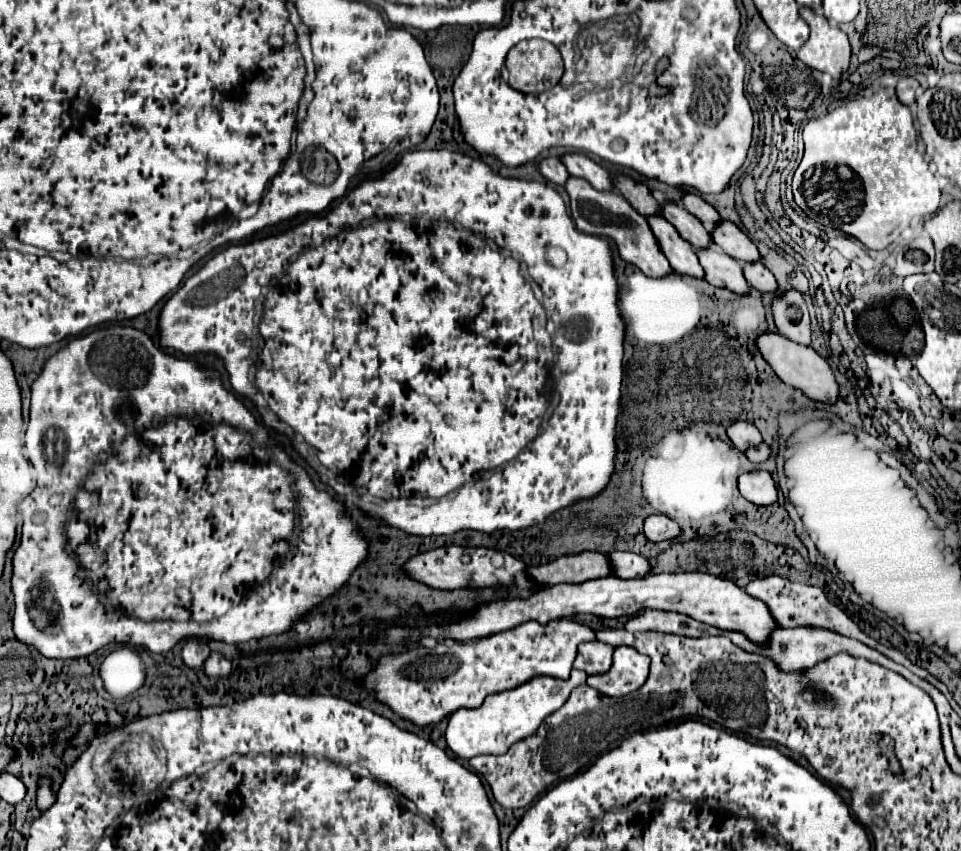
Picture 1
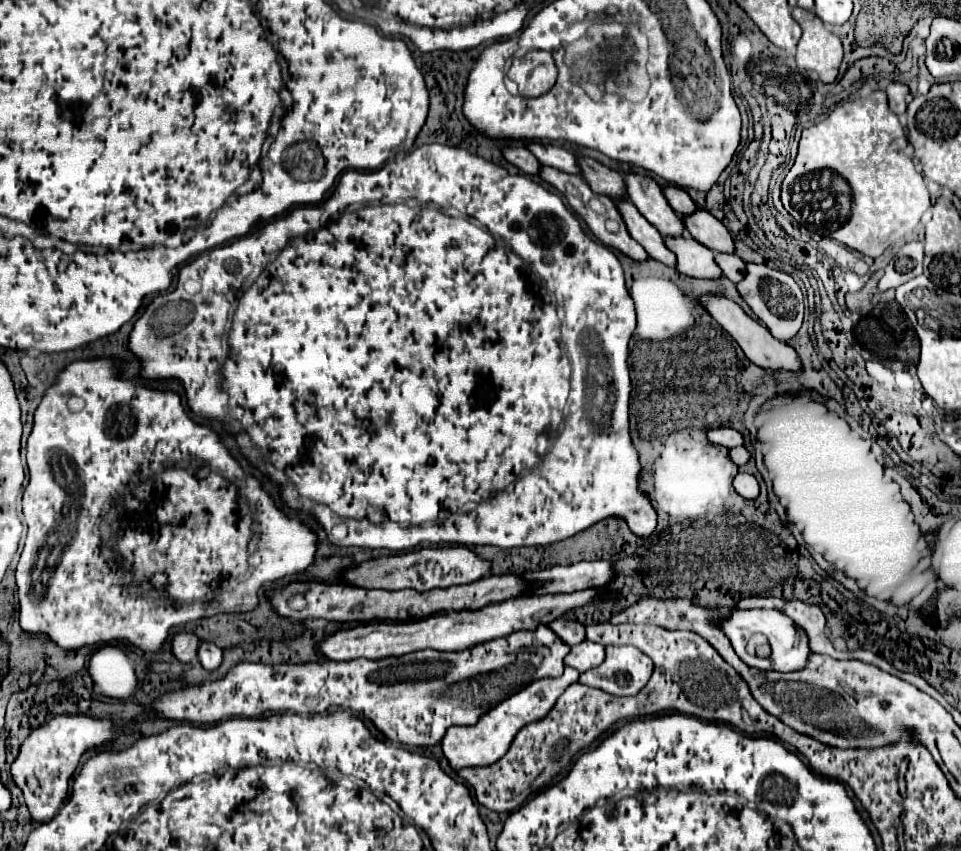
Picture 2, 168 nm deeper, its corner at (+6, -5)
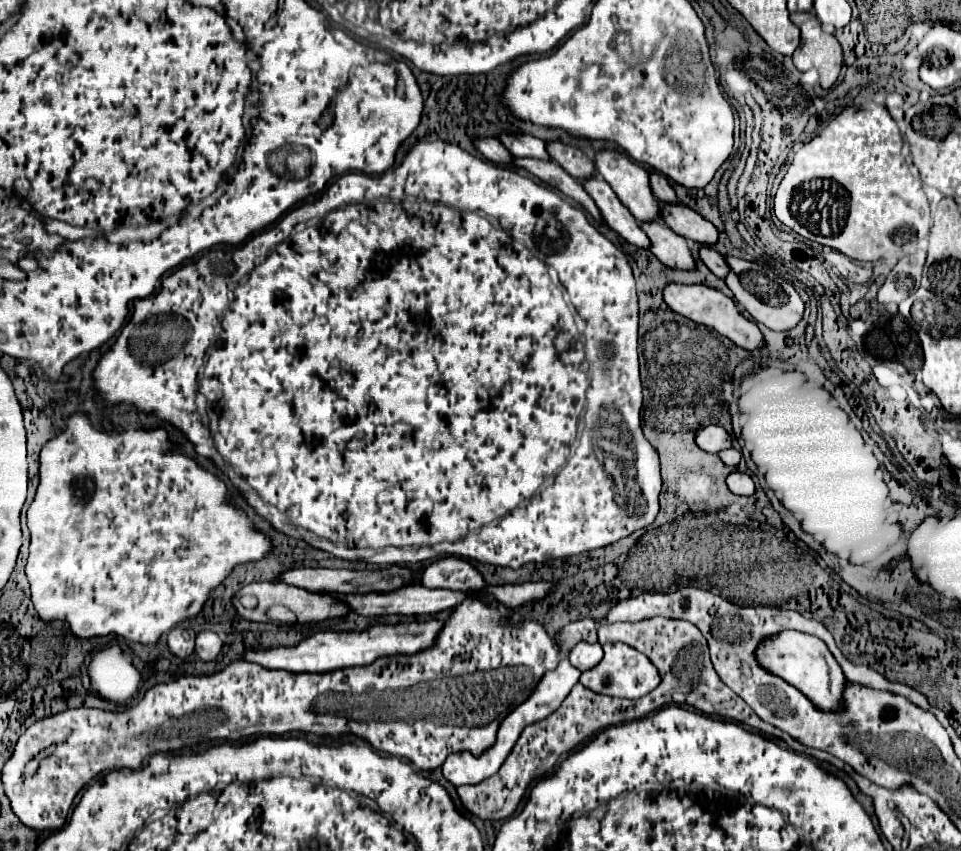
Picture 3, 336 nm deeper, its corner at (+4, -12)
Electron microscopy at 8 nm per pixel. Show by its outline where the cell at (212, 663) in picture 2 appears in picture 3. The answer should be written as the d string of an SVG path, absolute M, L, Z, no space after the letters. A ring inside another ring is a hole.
M201 631L195 643L195 655L201 661L215 661L221 651L221 639L213 631Z

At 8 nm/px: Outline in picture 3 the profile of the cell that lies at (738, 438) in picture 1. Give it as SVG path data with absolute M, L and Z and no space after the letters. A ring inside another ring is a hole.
M707 425L703 429L697 431L695 435L695 443L709 453L719 453L721 449L729 449L731 447L731 437L729 433L719 427L719 425Z

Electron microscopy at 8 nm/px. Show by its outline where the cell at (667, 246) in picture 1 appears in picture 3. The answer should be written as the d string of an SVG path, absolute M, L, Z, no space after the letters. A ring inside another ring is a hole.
M593 175L589 179L583 181L585 191L589 193L589 197L595 201L595 205L601 211L601 217L605 219L605 223L615 229L625 241L629 241L631 245L649 249L649 239L645 237L645 233L641 231L637 219L629 213L627 207L623 207L623 203L615 197L613 189L609 189L607 181L603 181L601 177Z

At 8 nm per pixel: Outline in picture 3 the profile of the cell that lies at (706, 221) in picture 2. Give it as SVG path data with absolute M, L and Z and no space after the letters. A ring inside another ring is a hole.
M665 203L659 207L659 215L665 221L665 225L681 237L693 239L695 243L701 243L701 245L717 243L719 233L713 227L713 223L709 223L707 219L703 219L699 213L695 213L685 205Z

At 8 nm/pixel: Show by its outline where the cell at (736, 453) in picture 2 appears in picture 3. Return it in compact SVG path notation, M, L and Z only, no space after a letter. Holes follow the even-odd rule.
M733 447L731 449L725 449L725 451L719 451L717 455L729 467L737 467L737 463L741 461L741 451L739 449L733 449Z

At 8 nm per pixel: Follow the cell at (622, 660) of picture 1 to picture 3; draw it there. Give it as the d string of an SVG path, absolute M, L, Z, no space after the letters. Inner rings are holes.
M605 643L603 645L603 659L599 661L599 665L595 665L595 669L587 669L581 673L581 683L595 691L595 693L603 693L603 695L611 695L611 697L623 697L623 699L639 699L647 693L651 693L659 683L659 671L657 667L639 651L635 651L633 647L625 645L625 643Z

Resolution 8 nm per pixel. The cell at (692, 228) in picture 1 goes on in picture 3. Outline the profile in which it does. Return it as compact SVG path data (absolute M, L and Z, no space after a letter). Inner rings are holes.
M601 149L595 153L595 171L611 185L619 201L631 211L637 221L651 221L659 219L659 201L655 199L649 187L649 171L643 169L639 163L633 163L623 151L617 149Z

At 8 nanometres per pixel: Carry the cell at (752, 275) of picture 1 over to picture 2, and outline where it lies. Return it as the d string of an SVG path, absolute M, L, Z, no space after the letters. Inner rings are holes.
M715 254L719 268L723 270L723 274L731 280L731 282L741 282L741 278L745 278L745 262L735 256L735 254Z

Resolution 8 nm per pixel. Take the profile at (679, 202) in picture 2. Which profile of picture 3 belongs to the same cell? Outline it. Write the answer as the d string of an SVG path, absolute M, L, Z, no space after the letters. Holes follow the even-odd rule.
M649 173L649 185L651 185L651 191L655 193L655 197L657 197L659 201L663 201L663 203L665 203L665 201L671 201L671 203L677 201L673 187L669 185L667 177L663 177L661 173Z

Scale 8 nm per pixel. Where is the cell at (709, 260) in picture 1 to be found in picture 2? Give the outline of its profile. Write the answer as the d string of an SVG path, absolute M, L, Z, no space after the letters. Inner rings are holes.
M689 234L681 238L665 238L665 244L669 250L677 256L677 270L691 278L705 278L705 280L717 280L721 278L721 270L715 262L715 254L693 240Z

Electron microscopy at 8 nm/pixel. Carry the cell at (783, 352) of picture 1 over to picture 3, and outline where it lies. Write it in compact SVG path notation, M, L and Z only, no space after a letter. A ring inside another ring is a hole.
M667 283L665 289L663 289L663 301L669 305L671 311L695 321L695 323L701 323L705 327L711 327L715 329L719 335L723 337L729 337L735 345L743 347L743 349L755 349L755 347L761 347L763 345L763 335L761 331L757 329L757 325L749 319L745 319L741 315L741 311L737 309L737 305L733 303L733 299L729 299L727 295L723 295L721 291L717 289L711 289L707 285L683 285L683 283Z

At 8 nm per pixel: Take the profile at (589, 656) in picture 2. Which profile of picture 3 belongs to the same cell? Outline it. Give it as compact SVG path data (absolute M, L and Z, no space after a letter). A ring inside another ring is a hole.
M579 641L571 651L569 651L569 661L573 667L577 667L579 671L587 671L591 667L595 667L603 657L603 649L599 643L587 643L587 641Z

